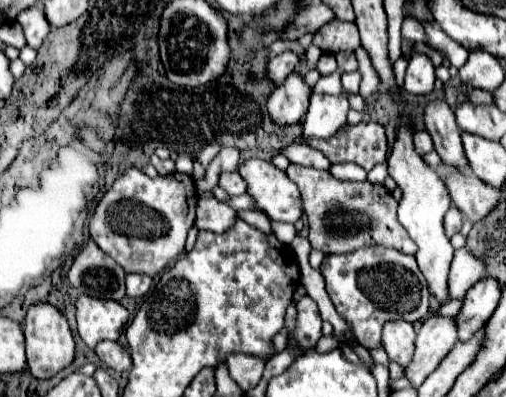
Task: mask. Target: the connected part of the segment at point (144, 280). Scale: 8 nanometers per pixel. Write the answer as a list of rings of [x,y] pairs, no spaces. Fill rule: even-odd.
[[[127,275],[127,297],[139,299],[143,297],[151,287],[151,277],[149,275]]]

